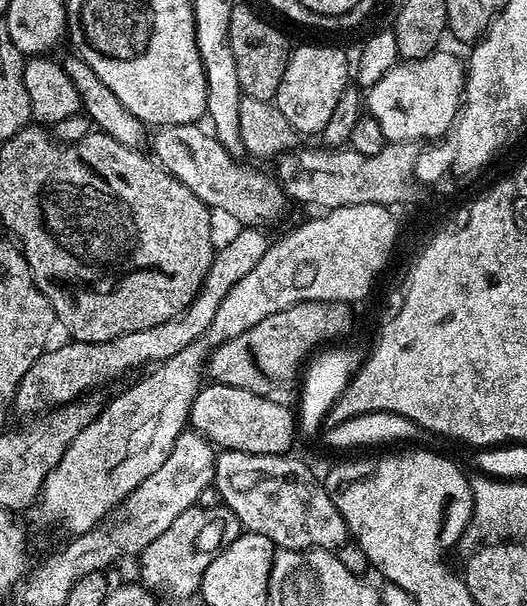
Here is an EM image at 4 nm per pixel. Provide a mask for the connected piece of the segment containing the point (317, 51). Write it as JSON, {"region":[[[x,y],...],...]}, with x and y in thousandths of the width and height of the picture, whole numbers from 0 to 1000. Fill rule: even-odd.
{"region":[[[569,76],[552,84],[546,91],[543,119],[535,125],[535,139],[528,139],[528,152],[520,163],[524,180],[543,191],[543,198],[552,208],[577,221],[605,223],[619,211],[620,200],[634,186],[634,178],[641,175],[643,160],[649,158],[651,149],[664,139],[664,102],[660,96],[638,76]]]}

